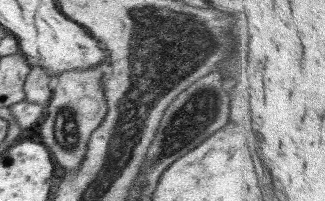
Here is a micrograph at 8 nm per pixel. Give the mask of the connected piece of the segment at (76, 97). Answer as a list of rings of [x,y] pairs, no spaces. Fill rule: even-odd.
[[[101,63],[88,70],[72,70],[54,77],[48,115],[40,125],[40,137],[42,143],[54,155],[54,159],[67,171],[81,166],[87,152],[89,137],[98,129],[106,115],[107,103],[101,86],[101,79],[106,71],[108,69]]]

